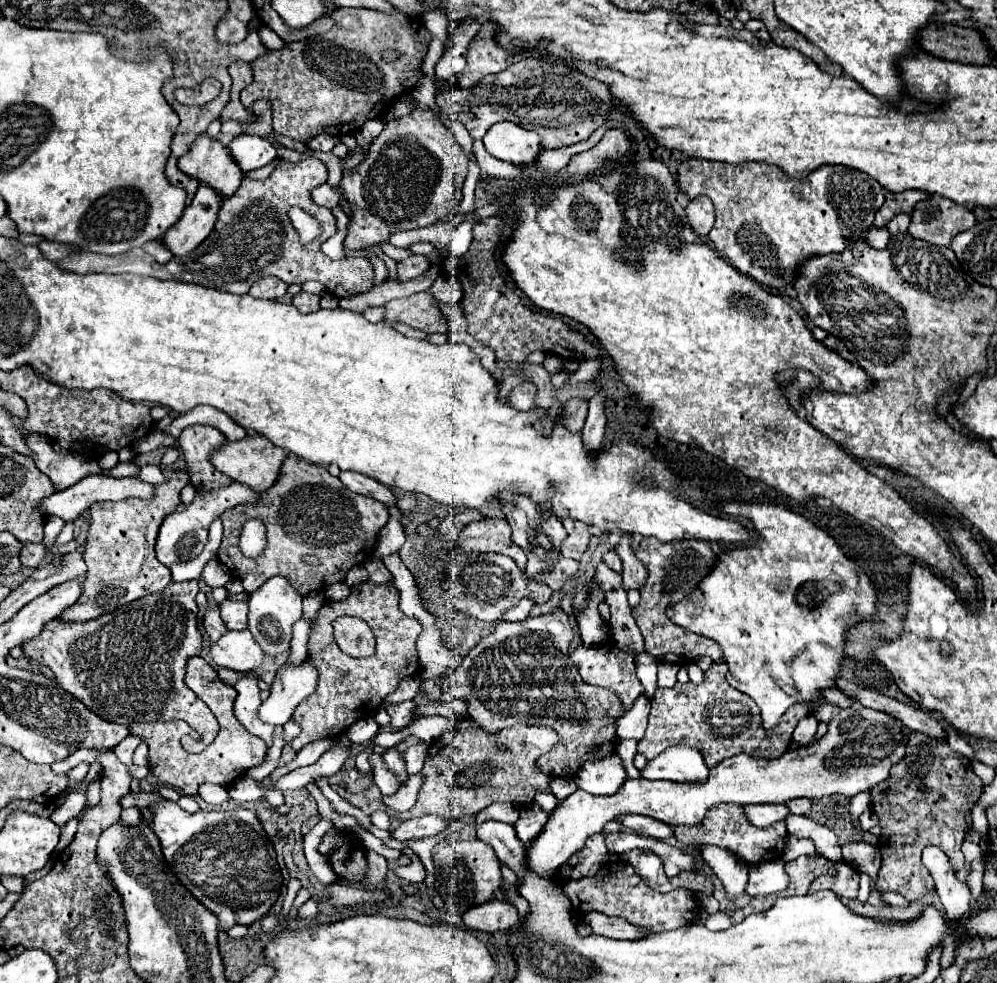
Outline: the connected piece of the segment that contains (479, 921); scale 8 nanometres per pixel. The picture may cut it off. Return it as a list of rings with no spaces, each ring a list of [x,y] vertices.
[[[489,900],[485,904],[473,906],[463,914],[463,924],[471,930],[481,932],[497,932],[497,930],[509,930],[519,922],[517,910],[513,904],[505,900]]]

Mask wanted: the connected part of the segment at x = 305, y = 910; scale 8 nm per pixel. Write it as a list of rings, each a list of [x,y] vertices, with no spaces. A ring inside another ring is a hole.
[[[315,898],[307,900],[307,902],[299,908],[299,918],[301,918],[301,920],[311,920],[315,914],[317,914],[317,900],[315,900]]]

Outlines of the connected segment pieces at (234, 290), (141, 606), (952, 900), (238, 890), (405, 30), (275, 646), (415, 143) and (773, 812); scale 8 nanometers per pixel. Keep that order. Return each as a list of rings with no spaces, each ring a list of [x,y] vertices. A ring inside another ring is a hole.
[[[313,156],[303,158],[301,162],[283,160],[283,164],[279,164],[265,180],[251,180],[245,176],[233,198],[223,202],[213,234],[187,256],[173,256],[167,264],[159,264],[149,254],[145,254],[143,248],[131,248],[129,252],[115,256],[83,252],[61,260],[59,266],[79,274],[131,272],[139,276],[153,276],[159,280],[193,282],[199,286],[209,286],[231,294],[247,294],[253,282],[259,280],[261,276],[279,276],[287,284],[303,284],[307,280],[317,280],[338,298],[367,292],[373,282],[373,266],[367,258],[353,256],[343,260],[331,260],[321,252],[321,244],[337,232],[333,212],[315,206],[311,198],[311,190],[325,182],[327,182],[327,166],[321,160]],[[291,206],[301,206],[321,222],[323,234],[315,242],[307,246],[299,244],[297,232],[291,226],[291,220],[287,218],[287,210]]]
[[[197,580],[187,582],[171,582],[165,590],[157,594],[149,594],[145,598],[139,598],[127,606],[117,608],[115,612],[103,614],[93,620],[85,622],[63,622],[61,618],[55,618],[45,624],[43,632],[23,642],[23,652],[29,660],[49,666],[63,690],[73,694],[77,700],[81,700],[91,712],[97,716],[117,722],[117,724],[133,724],[133,722],[155,722],[155,720],[173,720],[181,718],[185,720],[197,734],[199,740],[193,736],[187,736],[181,740],[187,752],[201,752],[205,746],[209,746],[217,732],[219,724],[213,712],[185,686],[185,664],[189,658],[197,656],[201,652],[201,628],[197,622],[197,604],[195,596],[199,592]]]
[[[929,846],[923,852],[923,864],[929,868],[935,888],[939,892],[941,904],[947,912],[949,920],[957,920],[961,916],[967,916],[973,908],[973,898],[969,892],[969,886],[961,880],[957,880],[953,866],[949,864],[949,858],[941,848]]]
[[[159,802],[153,806],[153,814],[153,830],[161,840],[165,860],[179,882],[209,912],[217,914],[221,932],[227,932],[235,924],[251,926],[267,916],[279,896],[283,878],[273,844],[263,832],[255,810],[201,810],[197,814],[189,814],[175,802]]]
[[[337,8],[331,12],[335,26],[331,32],[307,38],[301,42],[289,42],[283,50],[273,50],[251,62],[255,72],[255,80],[241,92],[241,102],[247,112],[253,112],[253,104],[257,100],[267,100],[273,112],[273,130],[281,136],[309,142],[317,134],[355,134],[367,120],[381,118],[401,96],[411,94],[417,82],[423,78],[421,64],[427,54],[427,44],[431,40],[429,32],[421,26],[421,22],[411,20],[409,16],[397,12],[393,16],[367,10],[367,8]],[[383,52],[399,52],[395,60],[385,60]]]
[[[277,576],[267,580],[259,590],[249,596],[249,624],[247,630],[255,636],[259,646],[267,656],[277,656],[289,650],[291,628],[303,616],[301,612],[301,594],[289,584],[289,580]]]
[[[415,108],[409,116],[387,122],[367,158],[353,172],[343,174],[339,184],[353,212],[345,248],[359,252],[367,246],[387,242],[397,230],[429,226],[455,212],[463,198],[467,164],[469,160],[453,132],[431,110]],[[389,148],[393,148],[393,158],[387,156]]]
[[[759,804],[759,806],[745,806],[745,814],[751,824],[757,824],[761,828],[785,820],[785,816],[791,812],[785,804]]]

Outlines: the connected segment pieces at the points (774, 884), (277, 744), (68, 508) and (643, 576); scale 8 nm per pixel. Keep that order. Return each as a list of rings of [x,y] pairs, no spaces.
[[[771,860],[765,864],[755,864],[749,868],[749,882],[747,882],[747,894],[749,896],[767,896],[767,894],[779,894],[787,888],[789,878],[783,868],[783,860]]]
[[[275,728],[275,736],[273,736],[273,746],[269,748],[269,752],[267,752],[267,756],[265,756],[265,760],[261,762],[261,766],[257,766],[257,768],[251,768],[247,774],[251,776],[251,778],[267,778],[277,766],[279,766],[279,754],[281,754],[281,750],[283,748],[283,738],[281,738],[281,732],[283,732],[283,728]]]
[[[91,474],[85,476],[83,480],[79,480],[79,484],[73,484],[71,488],[63,490],[63,492],[55,492],[49,498],[45,498],[45,502],[39,504],[39,510],[43,516],[55,514],[59,518],[63,518],[65,522],[73,522],[85,508],[93,506],[95,502],[105,502],[105,500],[125,500],[131,496],[137,498],[149,498],[153,494],[153,486],[145,484],[141,480],[135,478],[111,478],[111,476],[103,476],[103,474]]]
[[[617,544],[615,546],[617,554],[623,560],[623,588],[631,590],[631,588],[641,588],[647,580],[647,568],[635,558],[635,554],[631,552],[631,548],[627,544]]]

